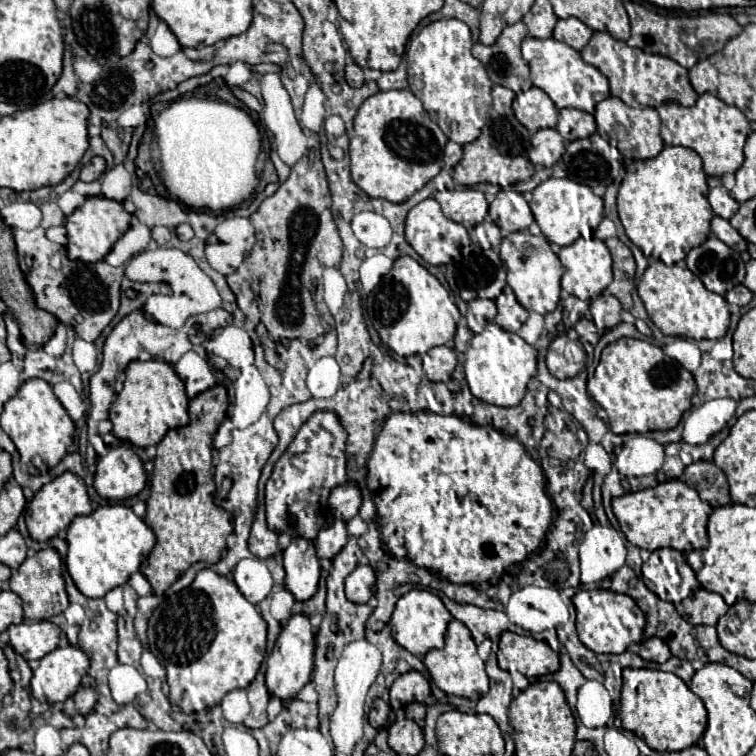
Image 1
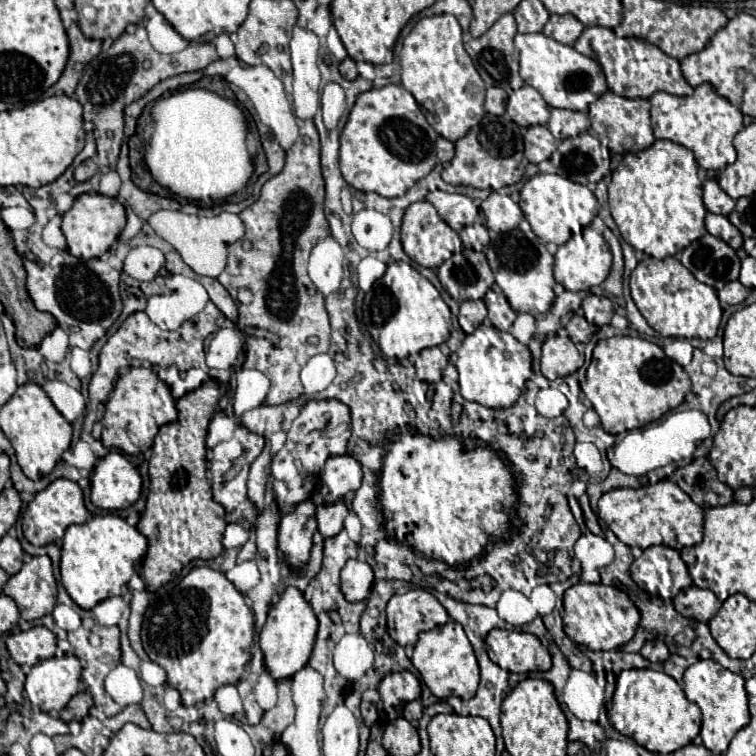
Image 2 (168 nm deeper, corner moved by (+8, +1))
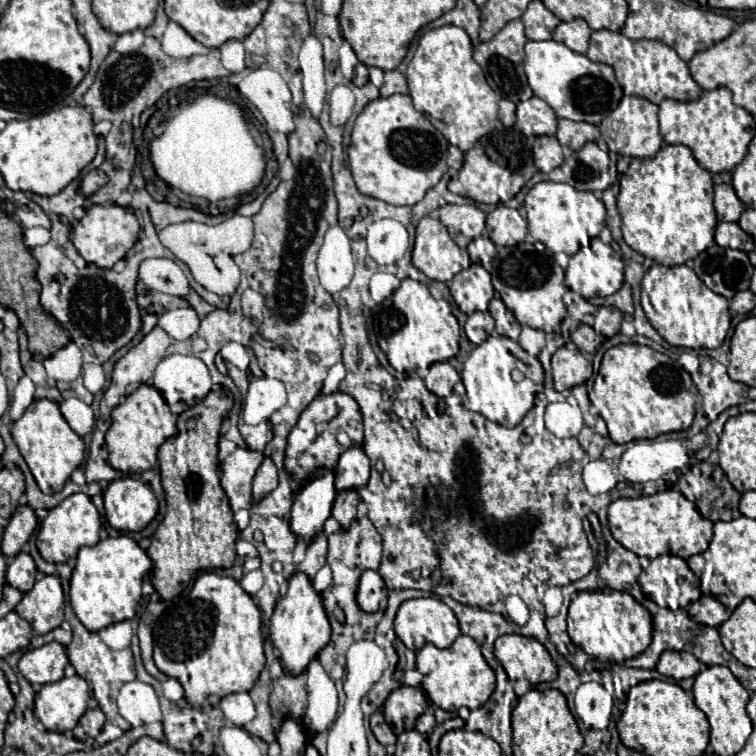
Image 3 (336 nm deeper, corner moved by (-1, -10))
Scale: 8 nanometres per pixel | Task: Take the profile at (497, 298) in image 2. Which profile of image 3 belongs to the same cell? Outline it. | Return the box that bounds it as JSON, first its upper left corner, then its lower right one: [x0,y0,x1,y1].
[488,294,522,342]

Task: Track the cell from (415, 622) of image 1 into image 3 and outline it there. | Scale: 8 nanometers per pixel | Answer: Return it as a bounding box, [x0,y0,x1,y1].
[394,596,460,650]

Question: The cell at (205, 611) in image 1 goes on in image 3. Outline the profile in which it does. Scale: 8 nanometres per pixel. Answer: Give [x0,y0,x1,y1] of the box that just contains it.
[154,572,266,708]

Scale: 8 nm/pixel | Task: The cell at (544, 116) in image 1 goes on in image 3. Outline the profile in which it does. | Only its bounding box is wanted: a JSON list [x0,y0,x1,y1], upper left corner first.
[514,96,558,136]

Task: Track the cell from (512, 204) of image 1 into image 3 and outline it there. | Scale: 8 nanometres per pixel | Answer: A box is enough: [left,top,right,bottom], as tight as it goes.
[486,204,528,246]

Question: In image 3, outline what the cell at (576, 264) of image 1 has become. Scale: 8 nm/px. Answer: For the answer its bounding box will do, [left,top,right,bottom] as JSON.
[566,238,624,298]

